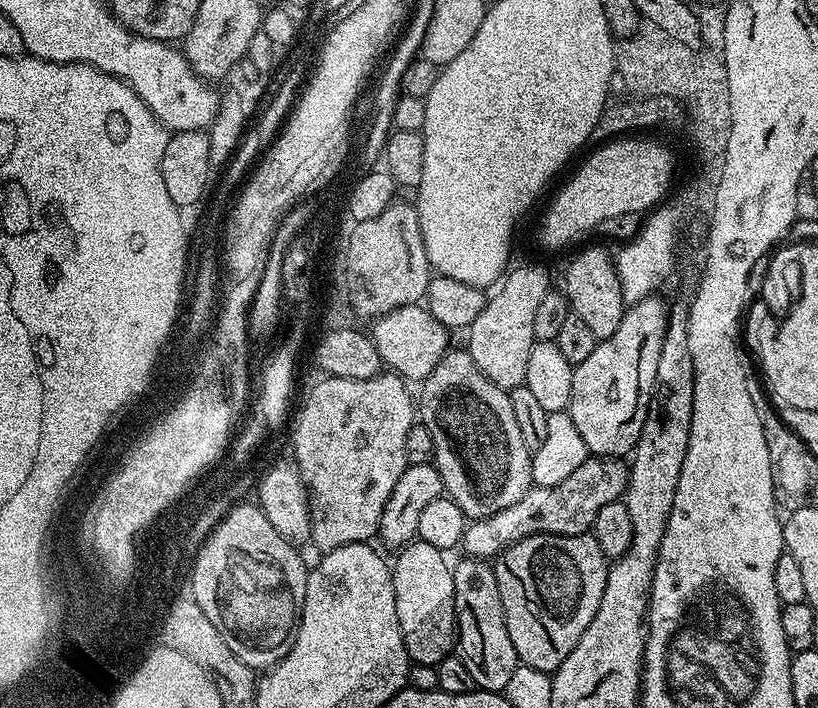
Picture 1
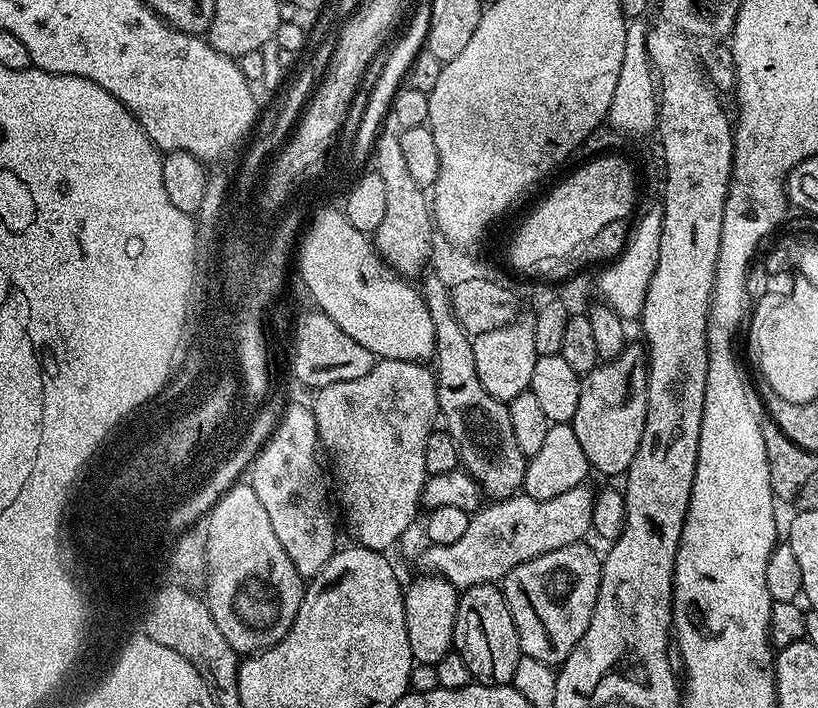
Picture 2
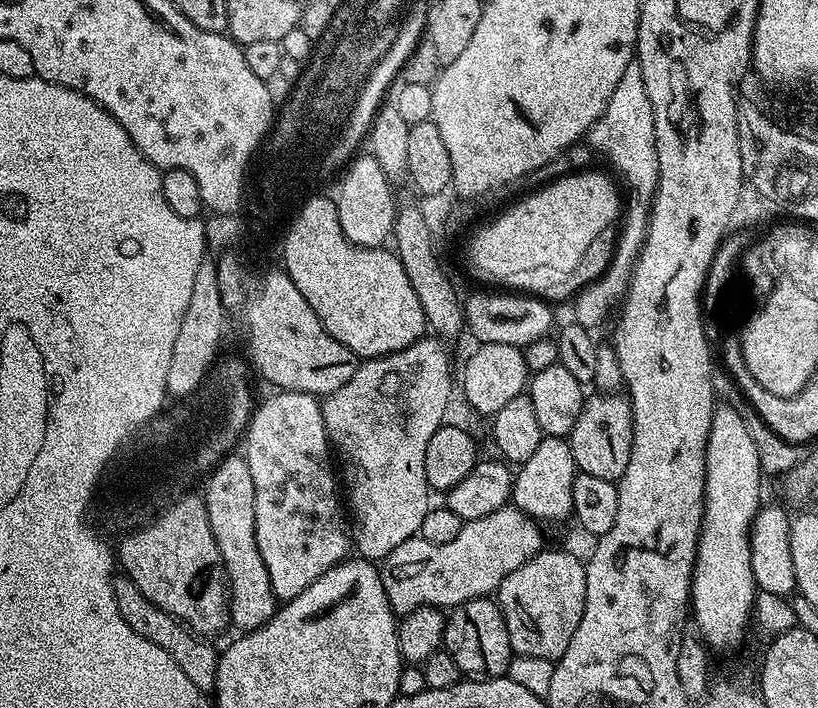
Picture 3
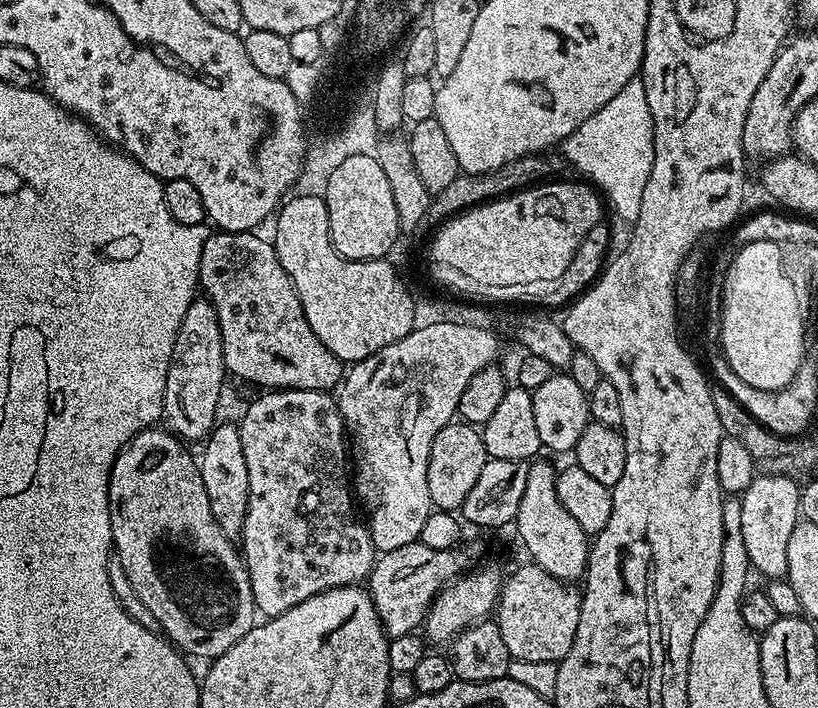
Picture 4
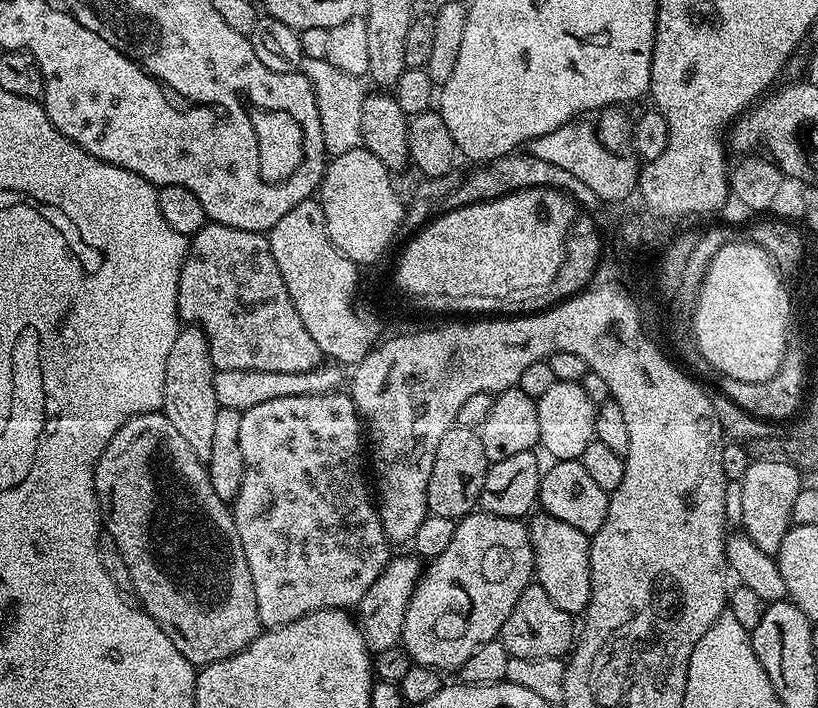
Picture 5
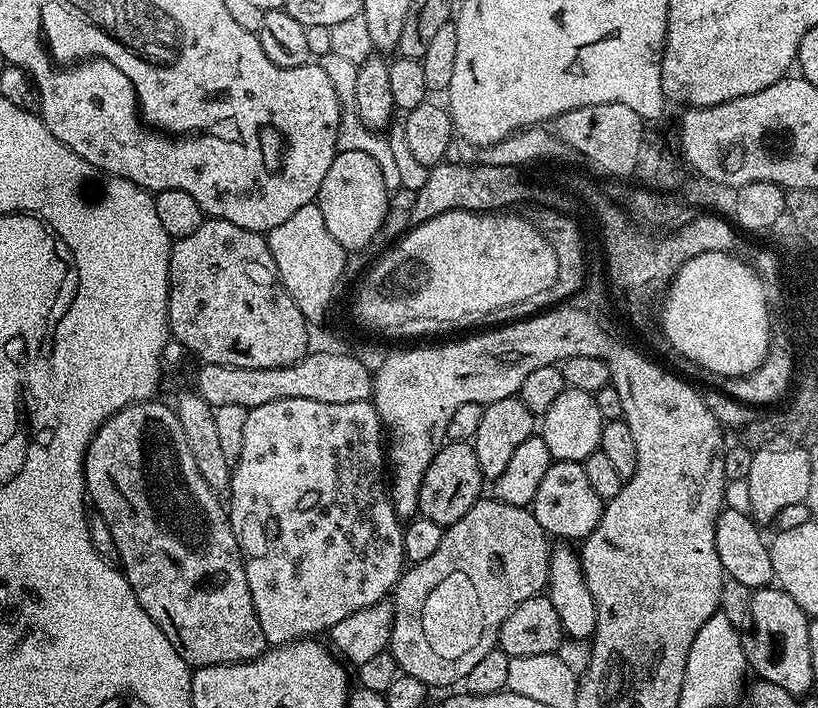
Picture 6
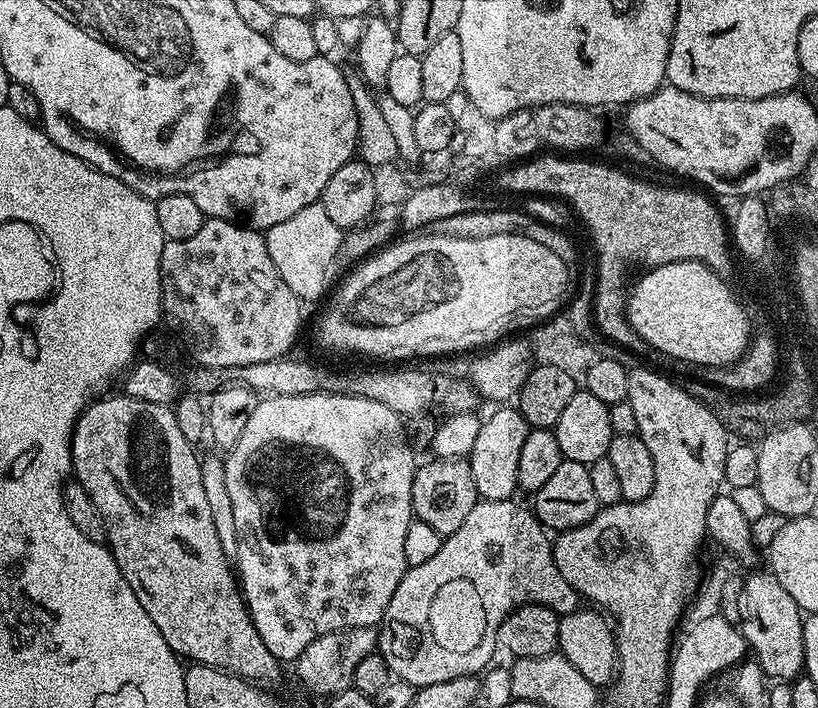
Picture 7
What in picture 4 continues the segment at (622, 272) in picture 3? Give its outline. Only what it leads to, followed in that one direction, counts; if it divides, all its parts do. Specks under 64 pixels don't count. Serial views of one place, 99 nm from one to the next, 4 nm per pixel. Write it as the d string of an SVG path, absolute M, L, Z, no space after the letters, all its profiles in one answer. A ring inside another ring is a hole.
M637 78L626 82L598 114L590 114L574 134L570 134L562 145L563 155L567 163L581 172L585 181L591 182L602 193L603 199L616 211L620 220L634 222L642 210L642 193L646 190L646 182L650 182L650 170L654 166L654 122L650 114L650 102L646 102L646 86Z

